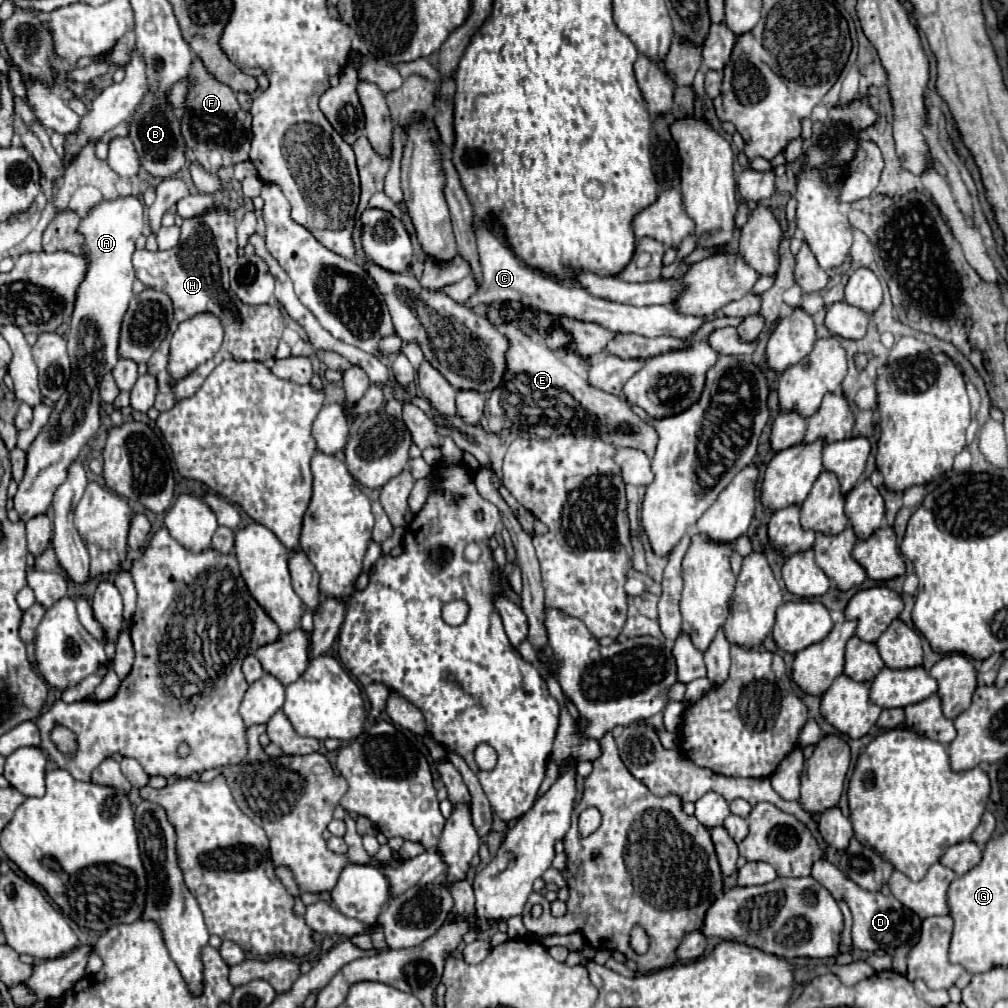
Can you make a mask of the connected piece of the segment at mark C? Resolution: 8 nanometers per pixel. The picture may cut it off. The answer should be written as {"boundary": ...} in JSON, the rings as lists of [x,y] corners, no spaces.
{"boundary":[[[481,225],[477,227],[477,247],[479,247],[479,259],[481,259],[481,269],[483,269],[483,285],[475,295],[471,295],[465,305],[467,307],[477,307],[477,305],[499,305],[503,301],[503,307],[499,309],[501,317],[507,319],[509,323],[519,323],[519,329],[527,335],[535,335],[535,323],[537,323],[537,309],[551,313],[551,315],[561,315],[577,321],[587,321],[587,323],[597,323],[609,331],[619,331],[619,333],[637,333],[645,337],[659,337],[659,335],[671,335],[671,337],[687,337],[689,333],[695,333],[707,319],[701,317],[691,317],[691,315],[681,315],[675,305],[647,305],[647,307],[635,307],[635,305],[623,305],[623,303],[611,303],[607,299],[591,297],[587,291],[577,289],[577,287],[563,287],[551,279],[545,279],[531,269],[523,267],[511,249],[507,249],[495,235],[491,235],[489,229],[483,229]]]}

